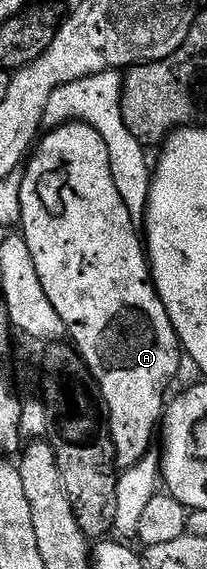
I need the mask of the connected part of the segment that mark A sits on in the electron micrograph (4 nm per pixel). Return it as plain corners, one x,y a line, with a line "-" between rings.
69,122
66,126
54,126
40,135
35,149
24,163
23,173
19,179
21,183
19,204
22,205
19,230
24,237
28,251
31,252
35,272
39,272
39,284
43,284
43,292
47,292
47,300
51,300
55,312
59,312
59,320
63,320
66,335
70,339
73,337
72,345
85,361
85,366
89,369
89,377
99,391
100,401
107,411
109,439
113,441
113,457
116,465
121,468
134,466
143,460
145,454
150,453
152,446
149,445
153,442
153,433
156,430
158,433
162,425
163,415
167,409
165,393
168,392
169,385
172,384
173,377
176,376
177,369
181,366
181,358
183,362
183,351
175,328
171,324
171,316
167,316
167,308
153,286
153,271
149,268
147,250
143,245
138,223
134,222
131,212
127,212
127,204
123,204
123,196
119,196
119,188
115,188
115,180
111,172
111,156
107,156
107,144
103,144
103,136
99,136
95,128
82,122

